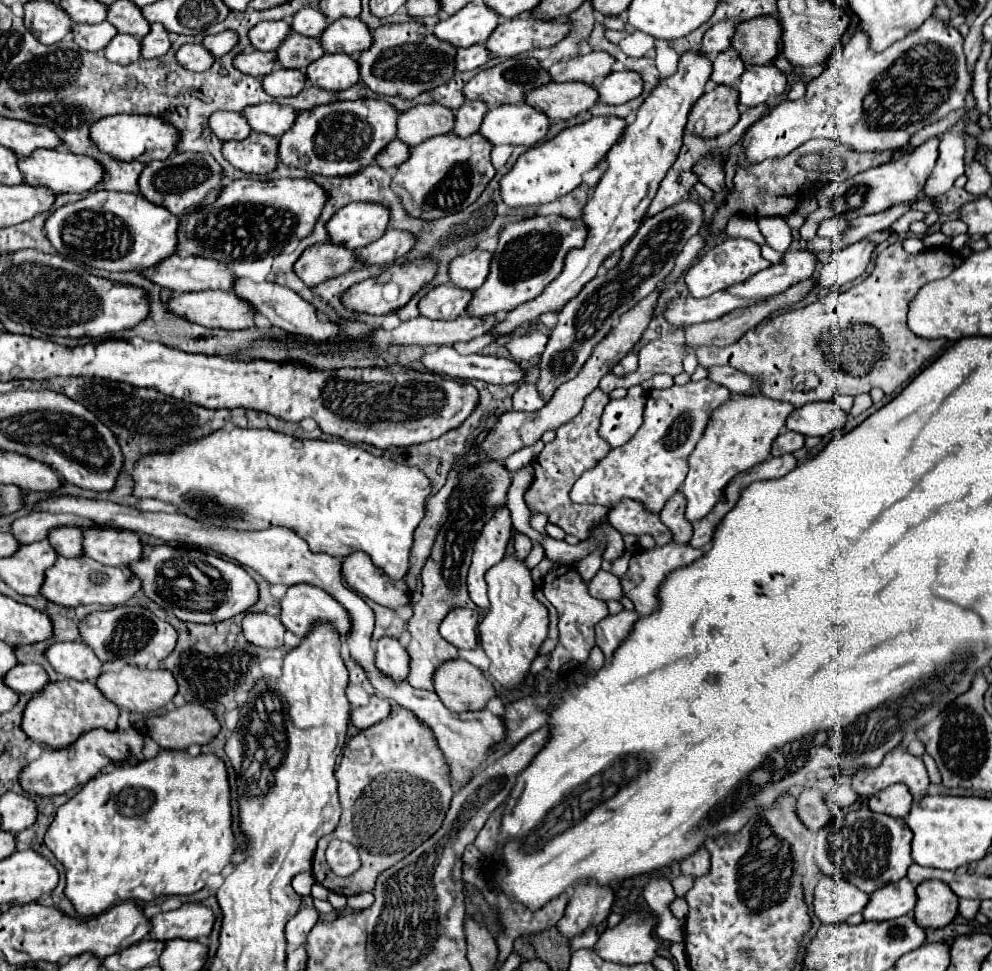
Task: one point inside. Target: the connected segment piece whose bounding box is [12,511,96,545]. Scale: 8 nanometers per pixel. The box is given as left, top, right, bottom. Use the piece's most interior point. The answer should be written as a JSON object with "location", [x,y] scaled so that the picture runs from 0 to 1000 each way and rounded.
{"location":[34,543]}

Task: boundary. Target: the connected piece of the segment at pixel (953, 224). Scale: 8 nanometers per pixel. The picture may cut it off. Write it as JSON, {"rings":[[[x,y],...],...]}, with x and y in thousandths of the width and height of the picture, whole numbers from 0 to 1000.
{"rings":[[[962,226],[962,228],[954,228],[950,232],[950,240],[956,242],[956,244],[964,244],[964,242],[972,242],[974,240],[974,230],[970,230],[968,226]]]}

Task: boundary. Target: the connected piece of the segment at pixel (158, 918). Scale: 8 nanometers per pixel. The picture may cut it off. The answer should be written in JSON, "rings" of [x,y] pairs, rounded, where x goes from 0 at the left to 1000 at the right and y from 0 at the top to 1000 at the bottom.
{"rings":[[[188,930],[181,936],[155,942],[151,965],[159,969],[171,969],[177,965],[202,967],[214,961],[216,949],[216,940],[204,930]]]}

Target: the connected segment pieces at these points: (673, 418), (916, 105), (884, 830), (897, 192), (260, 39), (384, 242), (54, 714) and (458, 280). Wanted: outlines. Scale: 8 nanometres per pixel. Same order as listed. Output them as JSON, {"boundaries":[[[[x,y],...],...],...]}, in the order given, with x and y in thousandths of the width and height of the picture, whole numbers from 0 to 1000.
{"boundaries":[[[[716,390],[704,394],[696,392],[688,399],[677,396],[675,401],[659,401],[651,407],[649,436],[643,446],[627,460],[617,462],[599,483],[591,485],[577,502],[575,512],[581,518],[621,522],[627,514],[645,516],[655,528],[665,530],[669,516],[681,508],[694,487],[694,471],[722,419],[736,411],[736,403],[722,396]]],[[[954,5],[944,7],[927,30],[887,55],[879,55],[879,50],[875,50],[875,36],[863,32],[851,48],[839,55],[829,77],[813,85],[813,98],[808,102],[788,104],[776,114],[776,118],[768,120],[754,133],[750,141],[750,160],[758,168],[766,168],[776,162],[790,162],[821,141],[841,143],[849,149],[861,151],[863,156],[889,156],[913,149],[917,139],[929,131],[950,123],[962,112],[972,110],[972,100],[980,81],[974,71],[970,44],[972,40],[966,30],[958,28],[958,9]]],[[[865,833],[853,837],[847,846],[843,841],[837,843],[835,850],[827,854],[821,885],[831,901],[855,907],[871,920],[881,920],[913,901],[919,891],[917,872],[919,856],[913,852],[911,843],[881,837],[877,833]]],[[[940,141],[933,147],[929,147],[927,151],[923,151],[913,162],[907,162],[903,166],[897,166],[897,168],[891,168],[891,170],[885,170],[885,172],[879,172],[879,174],[865,178],[865,180],[861,180],[853,186],[835,188],[831,195],[827,195],[823,199],[825,215],[813,223],[813,230],[806,234],[806,244],[810,248],[821,246],[825,228],[833,226],[833,223],[859,226],[859,223],[867,223],[867,221],[887,219],[887,217],[891,217],[899,211],[905,211],[905,209],[933,205],[931,191],[933,191],[935,182],[940,180],[940,174],[942,174],[944,164],[946,164],[946,147],[948,147],[948,143]]],[[[266,22],[252,30],[250,38],[256,50],[262,53],[278,53],[284,42],[292,36],[294,28],[288,22]]],[[[391,236],[381,248],[359,258],[359,263],[371,273],[387,273],[399,269],[419,252],[419,244],[405,236]]],[[[65,699],[58,703],[48,703],[38,716],[30,720],[24,732],[22,740],[22,751],[24,755],[38,765],[46,765],[52,771],[63,771],[73,767],[83,755],[105,749],[105,751],[117,751],[121,730],[119,726],[113,726],[95,703],[91,701],[75,701],[75,699]]],[[[478,256],[474,261],[460,265],[454,271],[456,294],[464,298],[472,298],[472,300],[482,298],[492,285],[494,269],[496,269],[496,261],[486,258],[486,256]]]]}

